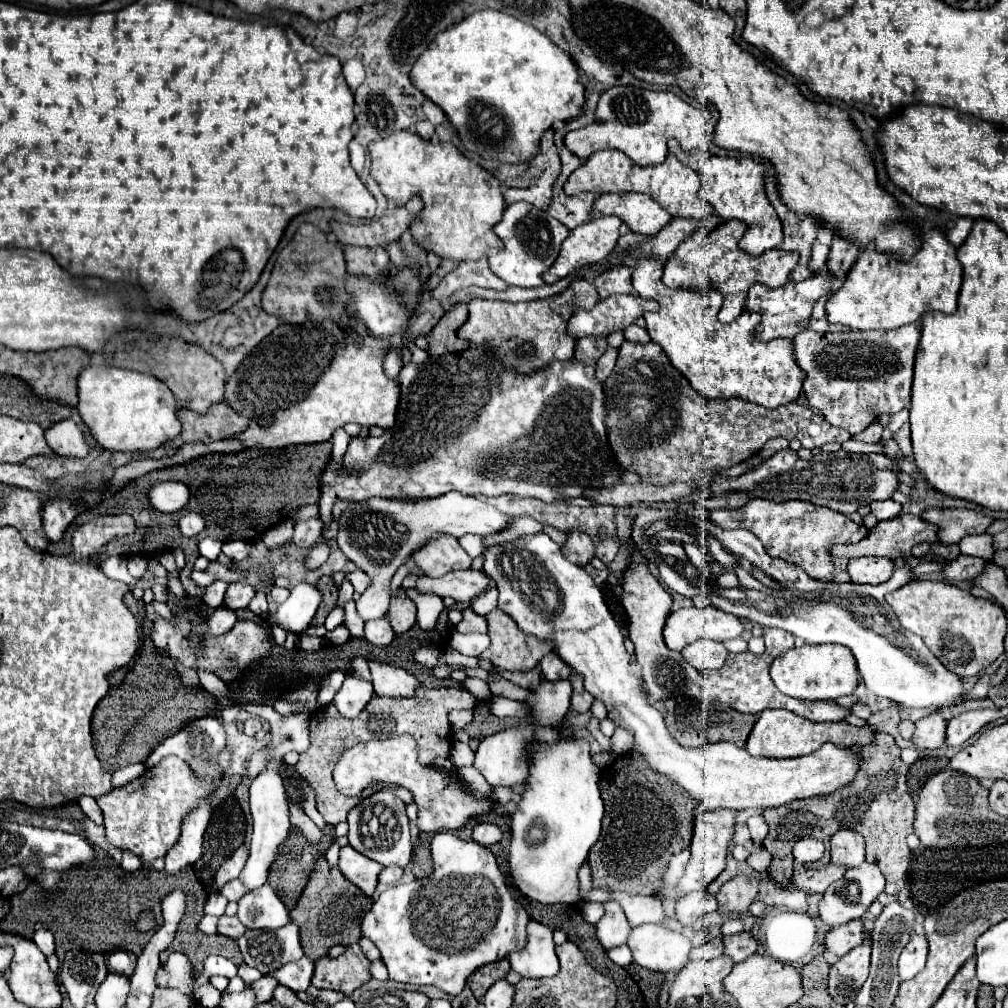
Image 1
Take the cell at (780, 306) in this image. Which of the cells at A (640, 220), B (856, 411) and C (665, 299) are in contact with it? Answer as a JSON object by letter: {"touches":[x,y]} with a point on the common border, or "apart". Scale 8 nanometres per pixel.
{"A":"apart","B":{"touches":[798,333]},"C":{"touches":[758,324]}}

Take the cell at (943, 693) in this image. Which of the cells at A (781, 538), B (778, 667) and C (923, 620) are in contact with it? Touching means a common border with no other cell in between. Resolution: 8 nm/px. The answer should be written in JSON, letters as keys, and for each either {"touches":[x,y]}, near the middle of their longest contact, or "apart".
{"A":{"touches":[768,553]},"B":{"touches":[838,645]},"C":{"touches":[916,633]}}

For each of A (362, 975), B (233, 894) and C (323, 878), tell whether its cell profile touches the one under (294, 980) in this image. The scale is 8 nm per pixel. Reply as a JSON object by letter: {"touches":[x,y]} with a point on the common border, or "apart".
{"A":{"touches":[312,973]},"B":"apart","C":{"touches":[309,958]}}

